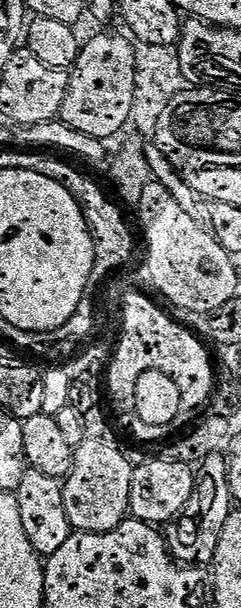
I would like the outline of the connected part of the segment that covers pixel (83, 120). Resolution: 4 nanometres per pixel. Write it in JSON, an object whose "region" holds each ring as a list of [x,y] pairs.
{"region":[[[92,36],[83,41],[76,63],[70,69],[66,98],[60,107],[59,119],[64,123],[105,142],[111,141],[111,136],[123,133],[134,103],[135,50],[133,41],[124,36]]]}

